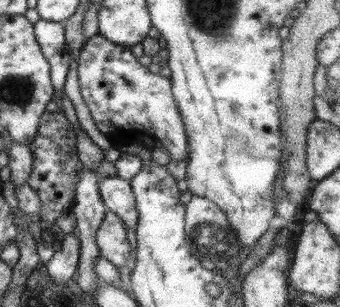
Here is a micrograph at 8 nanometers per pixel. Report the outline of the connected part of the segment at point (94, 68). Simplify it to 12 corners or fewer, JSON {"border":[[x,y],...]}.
{"border":[[101,33],[78,82],[97,128],[118,145],[188,161],[170,78]]}

